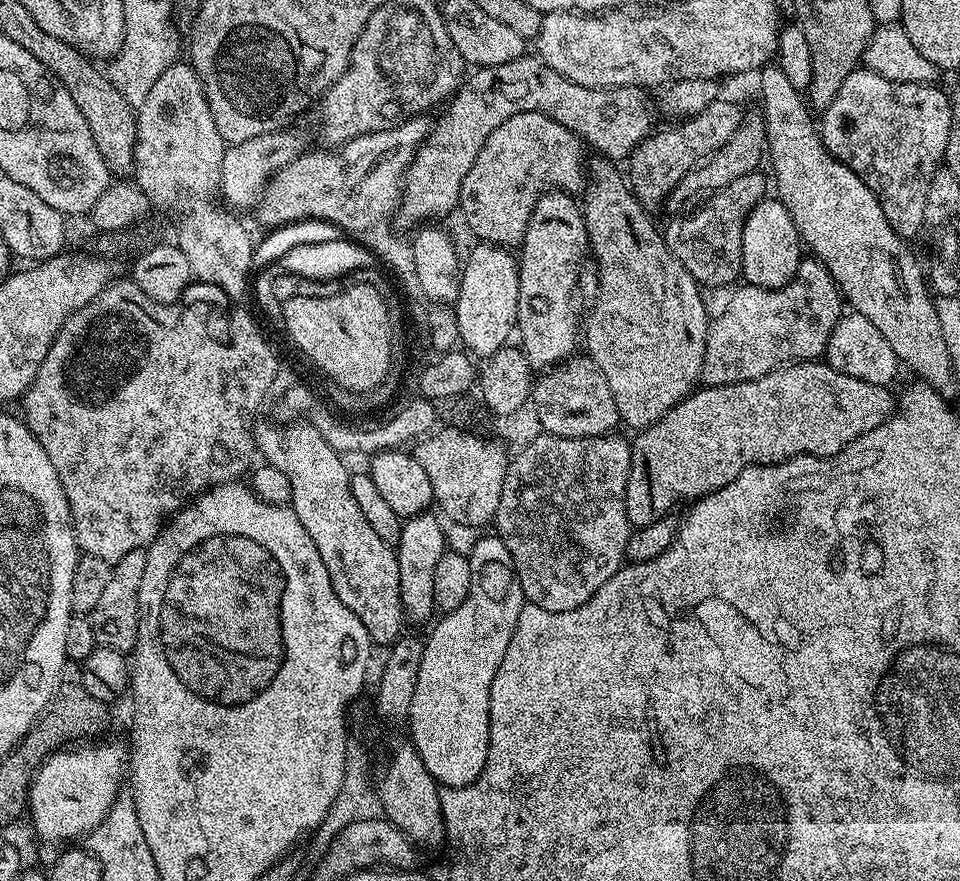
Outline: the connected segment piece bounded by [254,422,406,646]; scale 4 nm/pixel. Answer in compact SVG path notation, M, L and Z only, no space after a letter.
M300 422L285 423L288 424L285 428L279 428L276 424L257 423L254 435L259 455L264 455L263 459L269 465L277 467L289 479L292 491L290 507L298 514L298 522L306 526L306 534L314 538L314 546L318 546L318 554L322 554L326 574L330 574L330 586L334 586L334 594L342 598L342 606L346 606L346 610L350 610L350 614L355 614L358 622L366 626L373 645L390 646L400 639L405 631L404 624L406 625L395 547L382 542L382 538L378 538L377 532L370 527L370 522L366 522L358 501L355 500L354 494L350 494L350 468L343 464L341 454L327 444L314 425L309 422L296 423Z

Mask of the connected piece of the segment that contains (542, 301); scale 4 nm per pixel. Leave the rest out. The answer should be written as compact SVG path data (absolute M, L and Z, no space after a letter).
M559 190L545 192L538 198L526 226L524 241L518 246L518 314L516 328L520 332L519 347L523 348L528 365L533 370L551 370L564 363L577 351L582 336L582 320L576 317L580 268L586 263L590 252L588 231L584 225L584 214L579 203L571 195Z

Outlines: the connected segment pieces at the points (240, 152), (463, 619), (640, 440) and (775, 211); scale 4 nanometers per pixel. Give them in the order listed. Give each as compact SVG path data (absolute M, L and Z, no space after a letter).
M281 130L270 134L258 134L258 138L246 138L246 142L229 144L224 149L224 165L220 171L219 187L224 192L224 200L229 209L255 209L264 195L264 189L279 168L299 159L306 145L292 133L292 130Z
M481 535L468 556L468 561L470 591L462 605L445 613L430 636L425 637L418 681L408 711L412 746L431 776L439 785L447 788L461 788L472 784L485 768L489 750L490 686L499 675L502 658L508 653L510 638L515 636L518 615L524 611L526 605L508 548L498 535Z
M820 360L786 364L783 368L776 368L770 374L766 374L762 378L754 378L750 382L734 382L733 384L723 384L717 388L701 387L699 390L693 391L692 395L685 398L681 404L669 410L661 420L635 433L636 440L631 441L630 474L626 482L626 518L633 529L650 526L654 522L658 522L658 518L669 515L673 511L672 507L679 500L696 502L701 498L707 498L714 490L722 490L722 486L734 482L734 478L738 478L738 474L742 474L742 470L752 468L755 464L781 464L787 460L793 460L795 456L837 456L845 446L853 444L862 434L882 426L892 417L893 412L898 407L898 400L895 395L891 396L888 391L889 389L883 384L862 382L862 378L850 378L850 374L842 374L831 368L828 363Z
M765 198L750 210L742 230L743 279L753 288L781 288L794 278L802 259L802 241L794 226L794 218L779 198Z

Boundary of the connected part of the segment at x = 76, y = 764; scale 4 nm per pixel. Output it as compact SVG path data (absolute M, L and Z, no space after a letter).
M88 742L85 748L68 748L63 752L63 750L57 750L52 753L51 756L45 759L44 764L39 770L36 771L36 776L32 779L32 787L28 789L28 806L26 809L27 815L30 817L32 815L32 820L30 819L30 827L37 837L40 836L44 840L49 840L50 843L56 844L59 840L68 840L64 842L76 842L79 838L87 837L88 833L93 832L98 825L106 818L106 814L111 810L113 804L117 803L118 797L116 796L120 792L120 783L125 783L126 780L126 748L120 744L92 744L96 742Z

